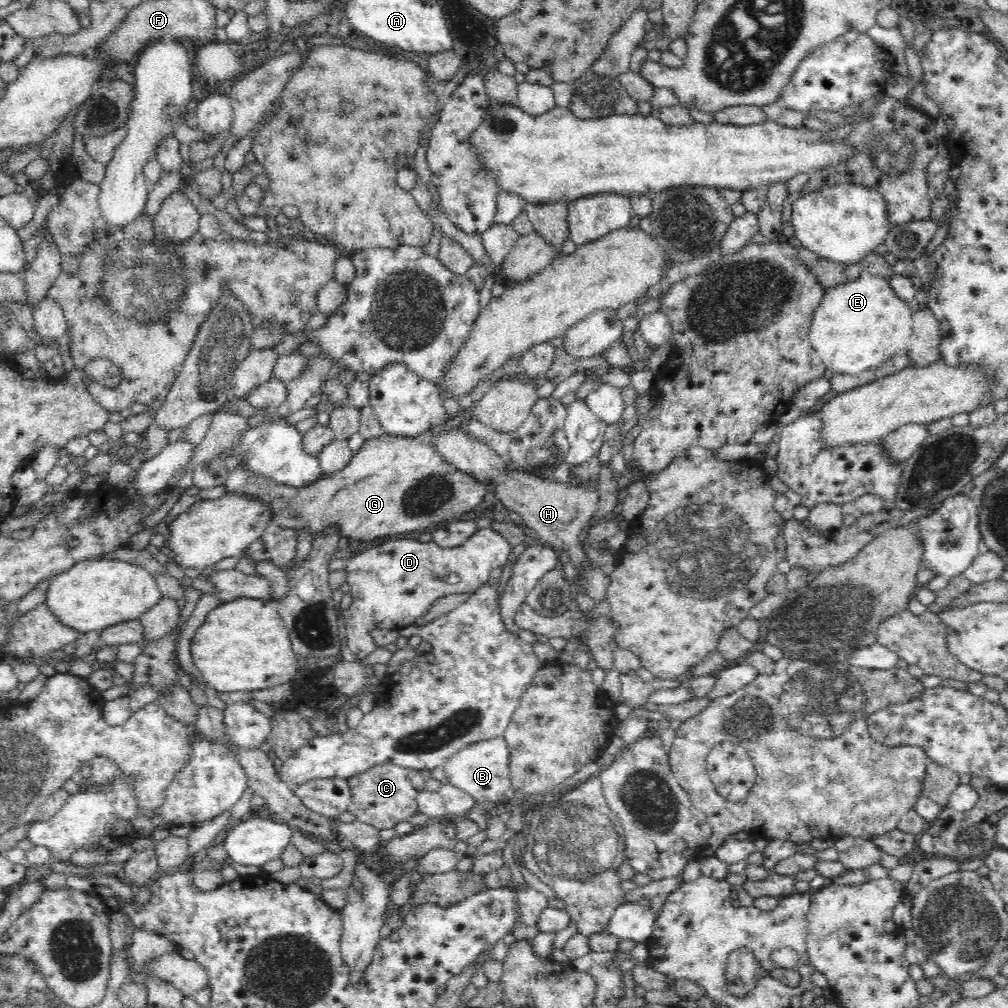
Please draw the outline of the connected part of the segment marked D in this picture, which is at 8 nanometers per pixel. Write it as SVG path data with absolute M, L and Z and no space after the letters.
M489 527L479 529L469 541L455 548L441 548L433 541L419 542L414 535L408 535L406 539L390 539L381 546L360 552L346 564L346 580L354 598L350 608L342 611L349 649L356 655L357 660L361 661L377 649L370 635L371 630L388 628L407 632L417 618L430 611L436 600L450 594L474 593L484 583L488 583L492 569L502 569L509 562L511 550L511 545Z

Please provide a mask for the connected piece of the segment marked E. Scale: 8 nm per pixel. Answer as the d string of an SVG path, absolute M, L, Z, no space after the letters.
M864 273L854 282L842 283L825 291L825 295L813 314L809 341L811 347L815 350L816 356L822 360L824 366L832 373L859 375L865 370L882 365L898 351L906 350L914 332L913 314L909 303L898 298L888 278L882 278L881 274Z

